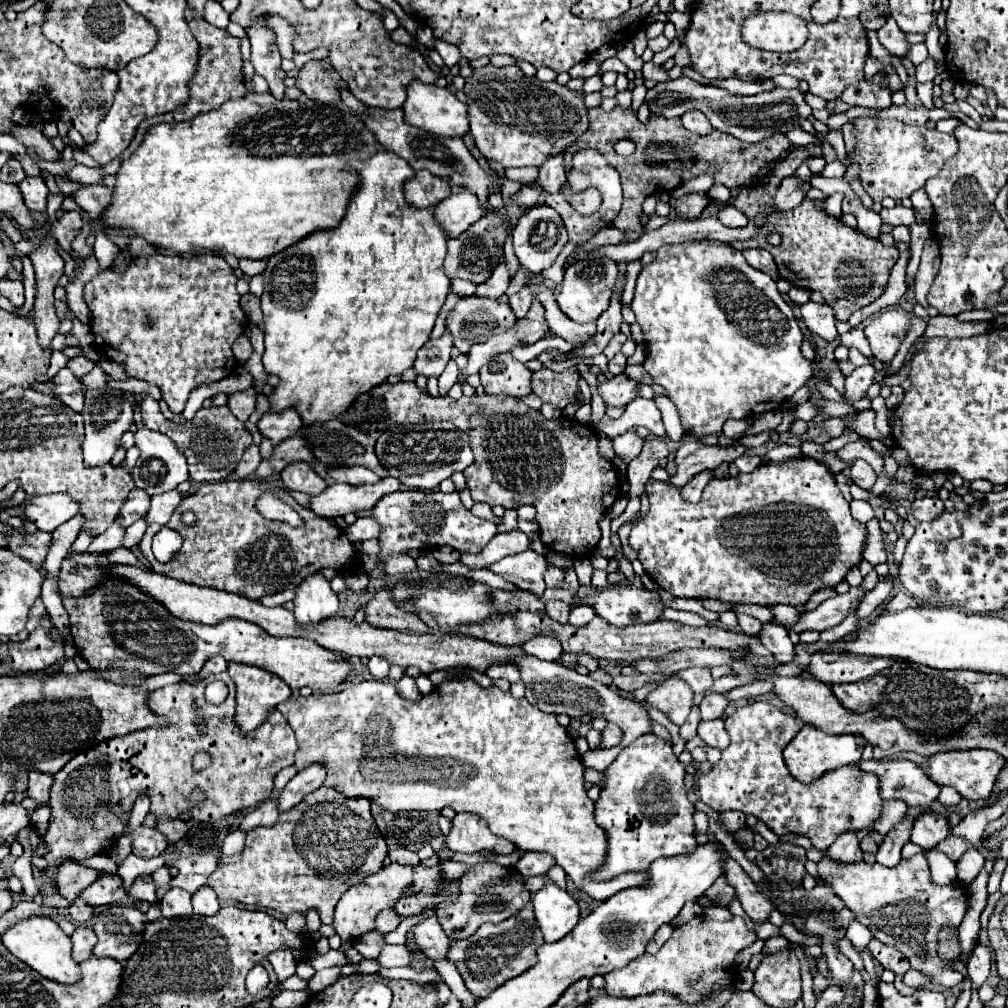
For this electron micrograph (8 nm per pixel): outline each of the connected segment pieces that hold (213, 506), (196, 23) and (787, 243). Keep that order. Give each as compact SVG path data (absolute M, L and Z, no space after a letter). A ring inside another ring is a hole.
M254 479L202 483L198 491L182 499L172 519L166 523L166 527L178 531L184 539L180 553L170 563L158 563L152 555L152 537L158 533L158 527L160 525L148 525L142 541L138 543L142 555L150 563L150 569L192 585L214 587L248 599L262 599L264 595L274 595L284 589L296 589L304 577L318 569L336 567L338 573L352 573L356 569L356 549L342 529L338 529L332 521L314 515L310 509L306 511L300 507L288 491ZM264 491L270 491L292 505L304 519L304 525L292 529L286 523L264 519L254 507L254 501ZM184 511L194 511L200 525L180 525L180 515Z
M190 7L186 9L186 21L194 39L198 41L200 45L200 51L198 51L198 67L196 67L196 73L194 73L194 79L190 81L190 97L188 97L188 103L182 105L182 109L174 109L170 113L164 113L164 115L156 115L156 117L148 117L140 123L138 127L138 133L136 137L132 139L130 147L120 155L120 161L128 159L134 149L140 147L146 131L158 123L180 123L180 121L190 121L194 119L196 115L202 115L202 113L208 113L212 109L218 109L222 103L226 103L228 99L236 99L236 97L244 97L246 95L246 89L244 89L244 75L242 75L242 57L240 57L240 39L228 35L226 29L218 29L218 27L212 27L210 23L206 23L204 19L198 19L198 15L194 15L194 11L190 11Z
M804 147L790 151L786 159L772 169L770 177L766 177L762 183L746 185L734 195L732 205L740 209L754 225L758 225L758 235L748 241L734 241L730 245L740 251L748 247L770 251L784 281L788 281L792 287L818 291L826 299L826 303L836 309L836 319L846 323L854 311L870 305L884 293L890 271L898 259L898 249L894 245L886 247L878 239L866 237L858 229L844 225L840 219L830 217L826 209L816 209L816 203L810 199L802 201L790 211L778 211L774 207L772 201L780 187L780 181L788 175L794 175L800 163L808 157L810 151ZM774 231L782 235L782 245L778 247L766 241L766 235Z

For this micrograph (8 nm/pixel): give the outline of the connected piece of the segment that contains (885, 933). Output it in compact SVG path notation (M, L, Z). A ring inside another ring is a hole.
M914 855L910 859L902 859L896 867L882 867L880 863L838 863L838 861L830 861L828 857L818 861L818 877L828 883L834 893L844 899L844 903L848 905L848 909L852 913L856 913L856 919L866 925L876 939L880 939L882 943L890 943L894 945L898 951L902 951L908 959L912 969L928 975L932 979L932 983L936 985L944 985L946 989L956 987L958 983L964 981L964 975L958 971L954 971L950 965L950 961L942 961L936 955L936 945L938 945L938 933L944 925L950 927L960 927L966 911L968 911L968 893L962 885L954 883L954 885L934 885L930 881L930 869L926 863L926 857Z

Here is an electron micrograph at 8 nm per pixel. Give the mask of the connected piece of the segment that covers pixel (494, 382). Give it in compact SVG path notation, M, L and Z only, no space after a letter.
M510 353L496 355L480 371L482 387L486 393L510 397L526 397L532 393L530 375L530 369L516 361Z

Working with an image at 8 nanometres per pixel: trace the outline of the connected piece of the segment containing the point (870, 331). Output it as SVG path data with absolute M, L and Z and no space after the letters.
M892 307L878 317L870 319L864 333L870 341L872 353L880 363L890 363L900 349L900 343L908 335L912 323L910 315L902 307Z

